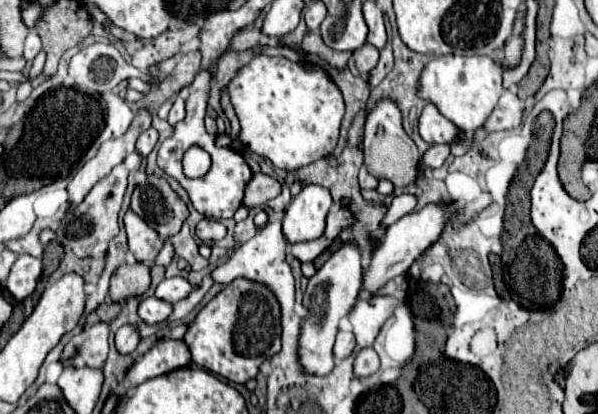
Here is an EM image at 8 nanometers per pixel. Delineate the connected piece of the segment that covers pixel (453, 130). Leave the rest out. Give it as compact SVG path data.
M428 102L420 114L420 136L428 142L428 144L452 144L458 138L462 138L462 130L458 130L458 126L454 126L454 122L450 122L446 116L438 114L438 108Z

